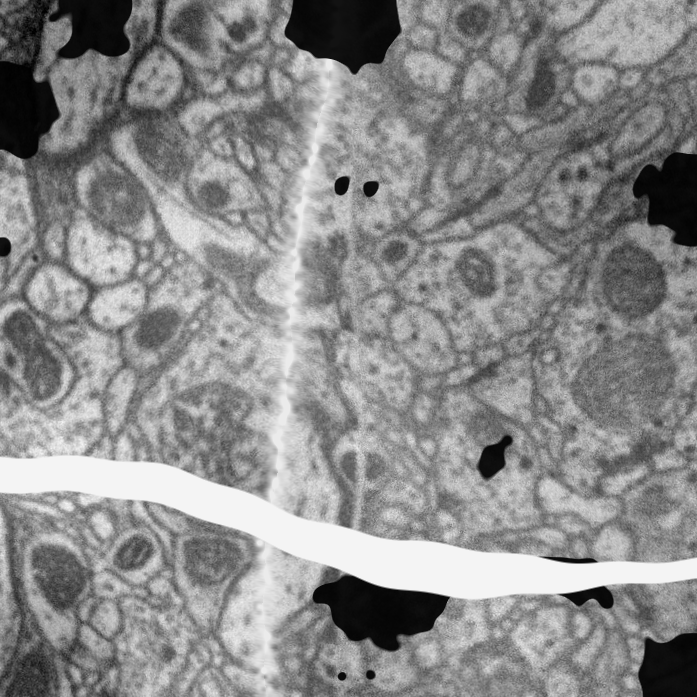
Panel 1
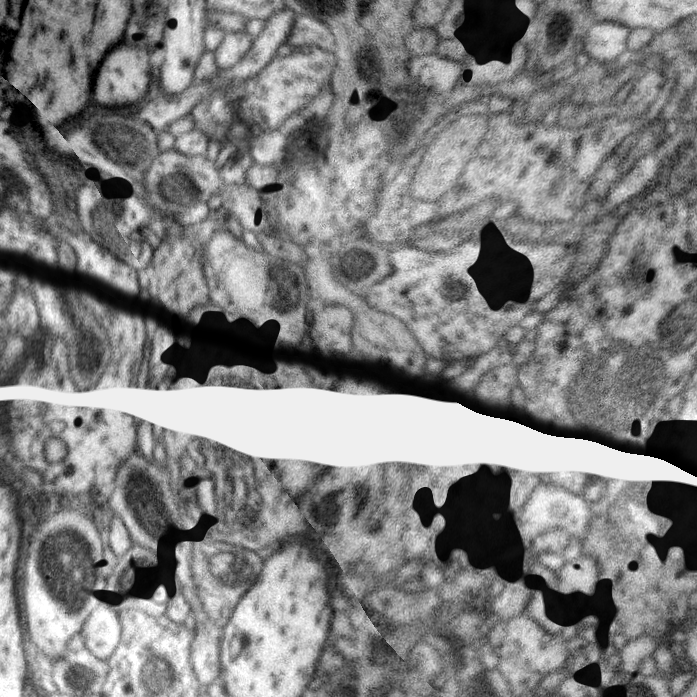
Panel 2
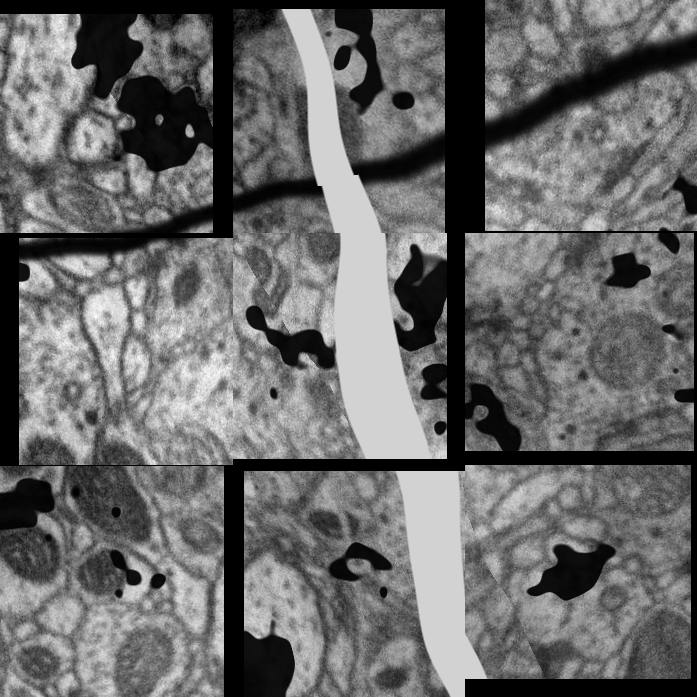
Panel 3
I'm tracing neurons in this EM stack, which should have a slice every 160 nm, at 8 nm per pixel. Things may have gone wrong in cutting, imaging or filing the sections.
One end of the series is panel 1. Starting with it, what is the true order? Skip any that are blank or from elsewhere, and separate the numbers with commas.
1, 2, 3

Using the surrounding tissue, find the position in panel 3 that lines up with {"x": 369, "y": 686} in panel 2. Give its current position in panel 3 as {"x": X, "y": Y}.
{"x": 368, "y": 666}

